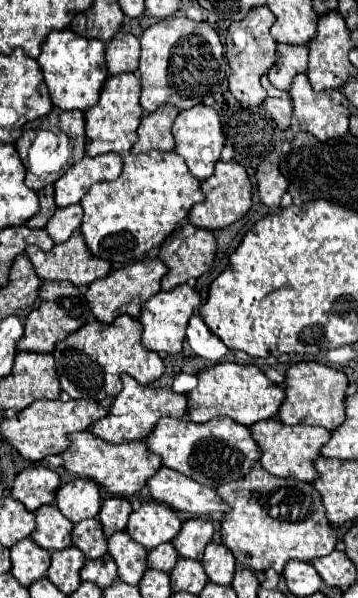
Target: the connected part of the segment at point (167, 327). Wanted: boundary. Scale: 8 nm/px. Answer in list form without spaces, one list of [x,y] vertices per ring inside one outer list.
[[[181,284],[169,292],[157,292],[155,296],[151,296],[143,304],[141,316],[139,316],[139,322],[143,326],[143,334],[141,334],[143,346],[149,350],[167,352],[167,354],[181,352],[181,344],[185,340],[185,326],[191,314],[195,312],[195,308],[199,306],[199,302],[201,302],[201,296],[189,284]]]

